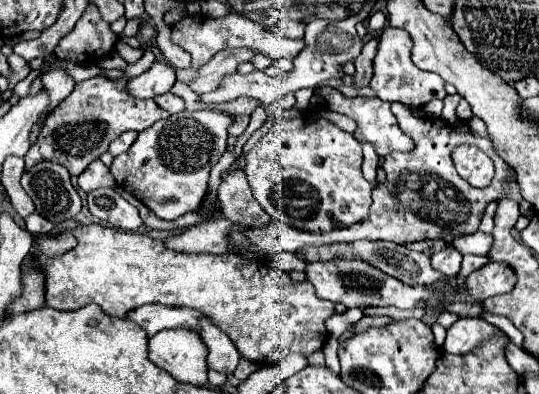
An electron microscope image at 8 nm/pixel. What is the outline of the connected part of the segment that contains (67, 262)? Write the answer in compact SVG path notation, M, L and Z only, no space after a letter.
M89 224L77 226L73 230L79 244L63 254L61 258L45 258L43 270L47 274L45 302L55 310L77 310L87 304L99 304L101 310L109 316L125 318L129 310L143 304L173 304L197 308L213 320L233 342L243 358L251 362L275 364L285 358L289 352L299 352L311 356L327 340L325 320L335 314L335 304L319 300L313 294L313 284L309 280L293 282L287 272L267 266L261 260L249 260L243 256L211 256L211 254L177 254L163 246L161 240L149 238L139 232L119 232L109 226Z

